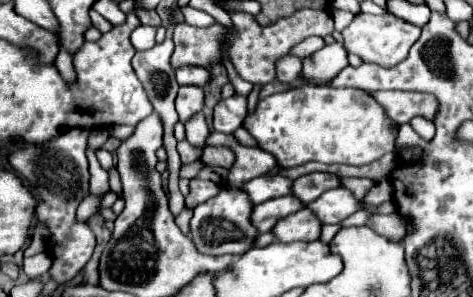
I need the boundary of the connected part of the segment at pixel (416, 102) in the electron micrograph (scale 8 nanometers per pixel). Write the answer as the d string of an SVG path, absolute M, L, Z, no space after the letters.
M370 90L368 92L386 112L386 116L396 124L406 124L414 116L434 118L438 102L430 94L420 92L400 92L400 90Z

